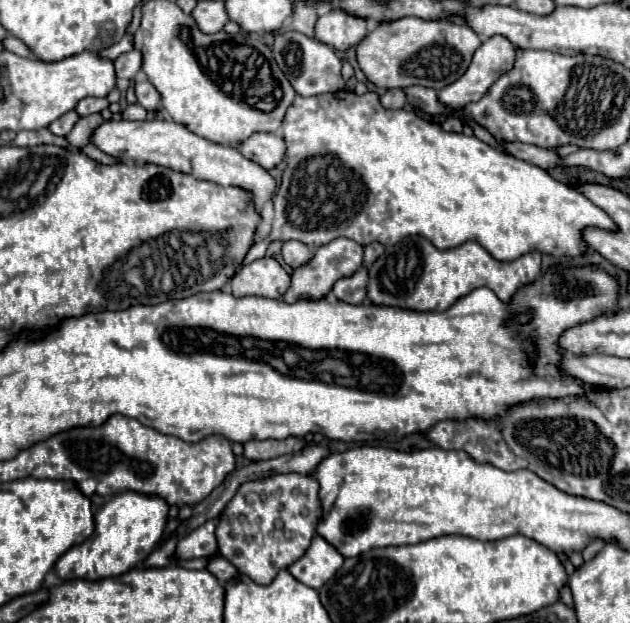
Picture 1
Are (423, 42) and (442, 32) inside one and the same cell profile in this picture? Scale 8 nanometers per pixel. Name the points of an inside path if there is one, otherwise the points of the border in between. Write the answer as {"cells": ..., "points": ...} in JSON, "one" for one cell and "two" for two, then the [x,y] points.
{"cells":"one","points":[[433,33]]}

